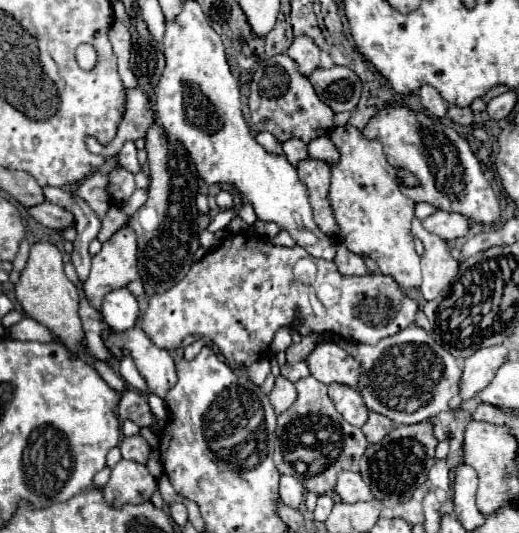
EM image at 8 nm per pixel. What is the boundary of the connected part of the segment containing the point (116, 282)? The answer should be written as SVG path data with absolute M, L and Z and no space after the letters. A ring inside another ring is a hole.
M124 225L122 229L118 229L100 249L100 253L92 259L92 269L90 269L90 275L84 283L84 293L86 293L86 299L90 301L92 307L100 309L100 303L102 303L102 297L114 289L120 289L124 285L128 285L130 281L138 279L138 269L136 269L136 253L138 253L138 247L136 247L136 235L134 235L134 229L130 225Z

